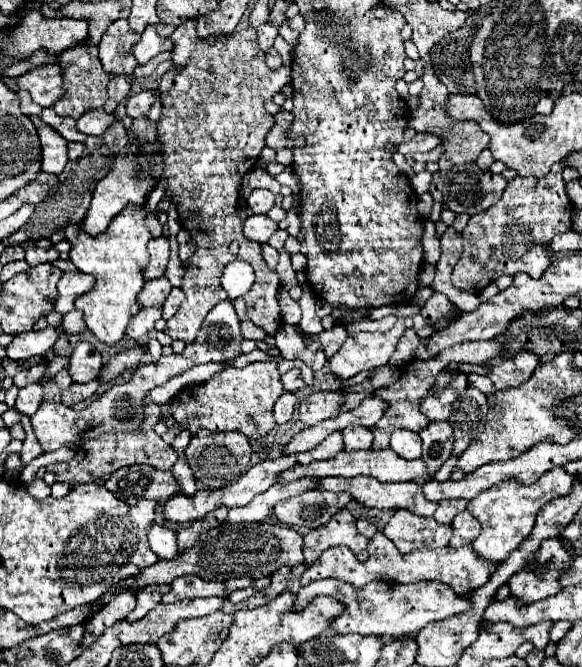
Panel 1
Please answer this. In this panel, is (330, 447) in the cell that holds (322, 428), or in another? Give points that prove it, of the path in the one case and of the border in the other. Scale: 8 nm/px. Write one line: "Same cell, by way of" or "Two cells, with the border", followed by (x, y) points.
Two cells, with the border (295, 454), (315, 449), (328, 435)

